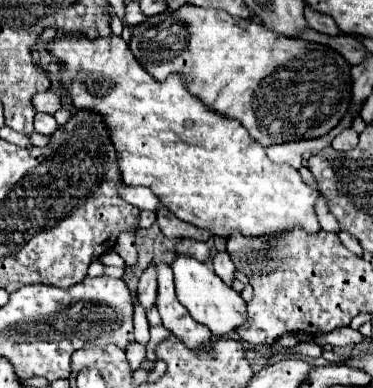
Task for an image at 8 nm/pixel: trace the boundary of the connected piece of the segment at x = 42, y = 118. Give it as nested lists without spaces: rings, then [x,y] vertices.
[[[37,113],[35,115],[35,131],[41,135],[51,135],[57,129],[57,121],[53,115],[47,113]]]

